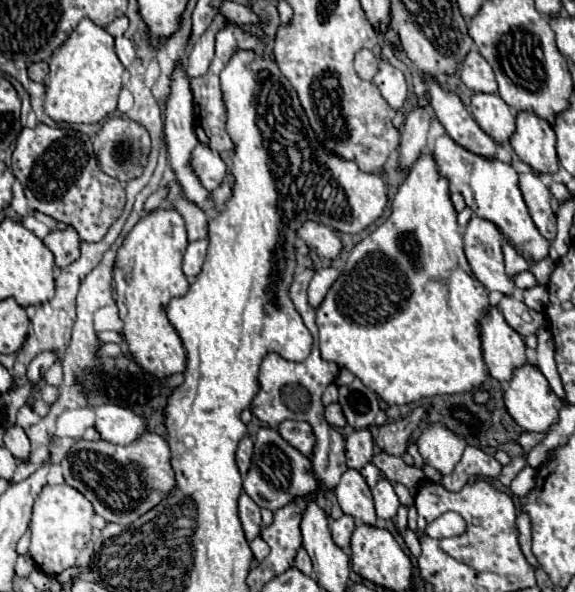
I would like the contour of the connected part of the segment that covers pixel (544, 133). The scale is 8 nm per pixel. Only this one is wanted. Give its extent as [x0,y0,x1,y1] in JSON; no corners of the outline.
[511,111,559,175]

